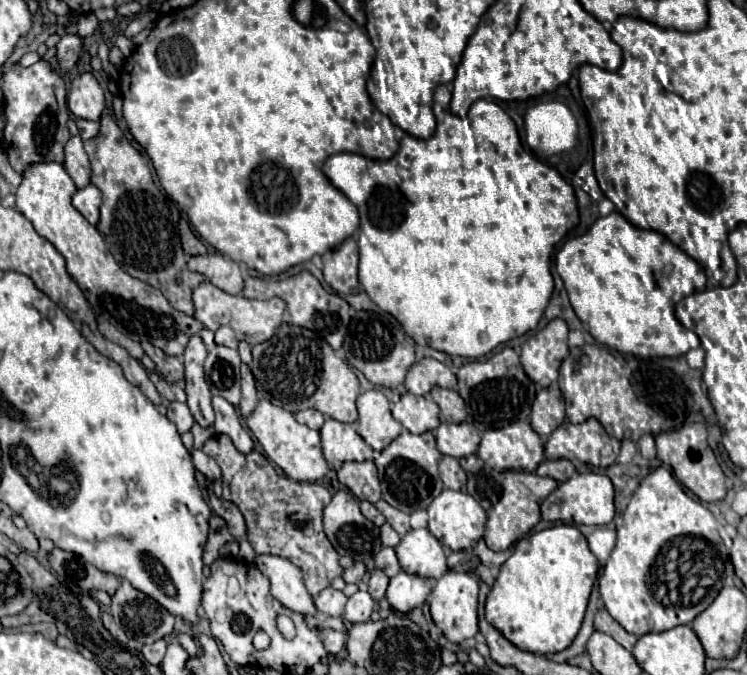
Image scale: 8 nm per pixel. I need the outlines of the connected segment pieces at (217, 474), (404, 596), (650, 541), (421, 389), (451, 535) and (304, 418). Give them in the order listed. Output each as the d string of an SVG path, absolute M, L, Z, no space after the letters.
M193 450L191 452L191 460L193 460L193 466L203 472L209 480L219 480L221 478L221 470L217 466L217 462L213 458L209 458L205 452L201 450Z
M399 572L397 576L391 578L389 588L387 588L387 600L389 604L405 614L417 606L423 606L427 596L433 590L433 580L431 578L421 578L421 576L413 576L407 572Z
M663 466L653 470L639 484L635 498L637 500L631 500L623 514L623 526L617 530L615 550L599 578L599 592L607 612L627 632L643 636L649 632L665 632L679 624L689 624L697 614L701 614L723 588L725 564L719 556L721 536L717 532L715 516L705 506L689 498L669 470Z
M423 358L421 362L415 362L411 370L407 372L405 378L405 388L411 394L427 394L433 386L443 386L443 388L455 388L457 378L451 374L445 364L437 362L435 358Z
M445 488L427 508L429 512L429 532L447 548L451 550L467 550L473 548L483 532L485 532L485 524L487 515L485 510L475 502L475 498L471 498L465 492L455 492Z
M301 410L295 416L297 416L297 420L301 424L305 424L305 426L309 426L313 430L319 430L323 426L323 414L317 412L317 410Z

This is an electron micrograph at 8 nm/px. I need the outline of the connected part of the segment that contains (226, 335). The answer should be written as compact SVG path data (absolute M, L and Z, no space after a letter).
M221 326L217 332L215 332L215 344L221 344L221 346L229 346L229 348L237 348L237 338L233 334L233 330L229 326Z

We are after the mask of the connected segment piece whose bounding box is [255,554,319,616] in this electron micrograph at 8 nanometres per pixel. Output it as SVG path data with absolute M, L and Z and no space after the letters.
M261 554L255 558L255 566L263 572L263 576L271 582L271 596L277 598L283 606L307 614L317 616L313 600L307 594L307 588L303 586L301 570L289 562L287 558L273 556L273 554Z

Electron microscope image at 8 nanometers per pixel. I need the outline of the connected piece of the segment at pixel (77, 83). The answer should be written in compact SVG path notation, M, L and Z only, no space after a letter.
M85 72L71 82L67 94L67 106L77 118L95 120L95 122L101 118L101 112L105 108L103 88L99 86L99 82L91 72Z

